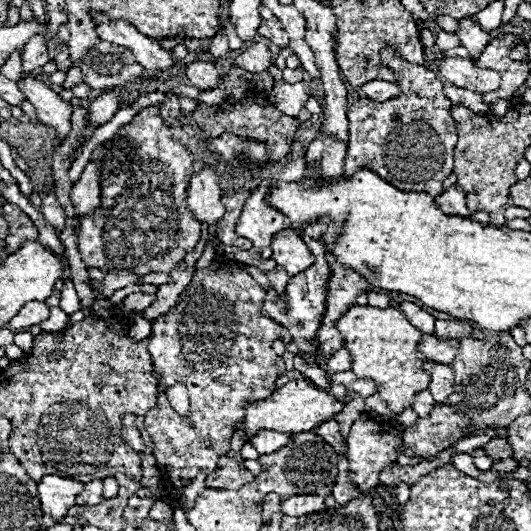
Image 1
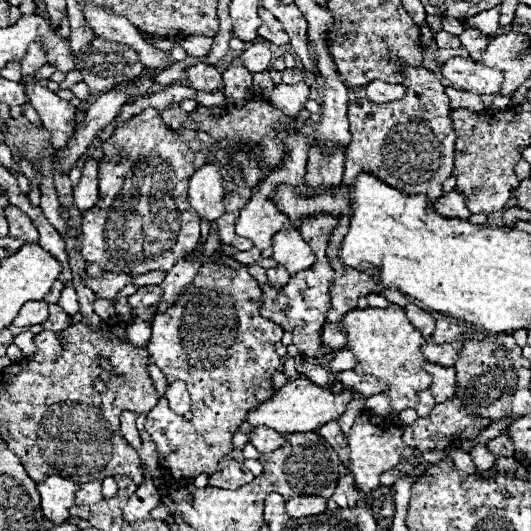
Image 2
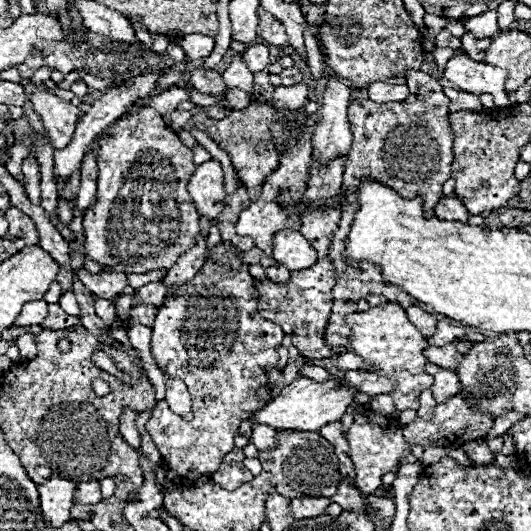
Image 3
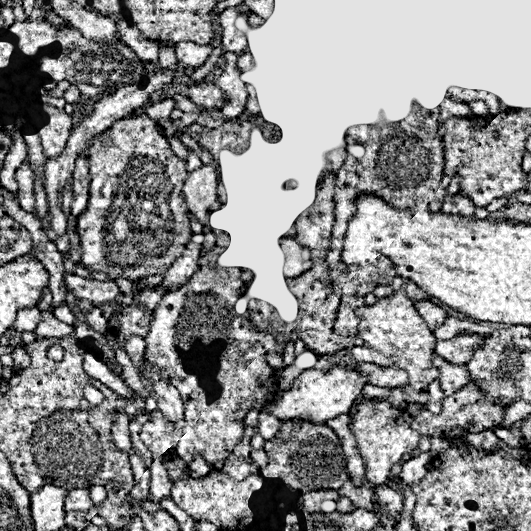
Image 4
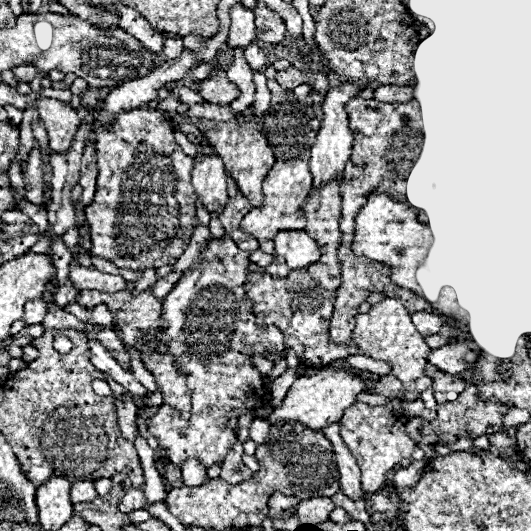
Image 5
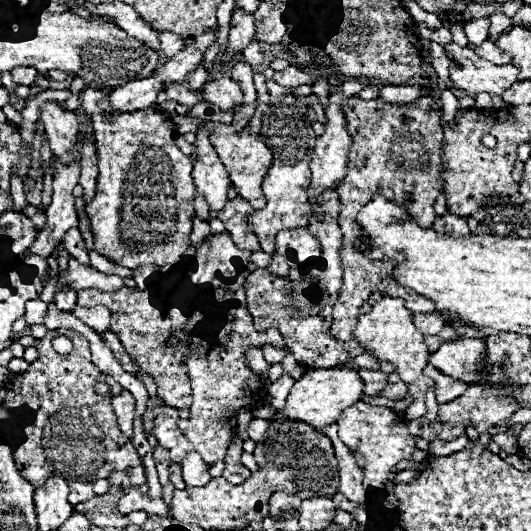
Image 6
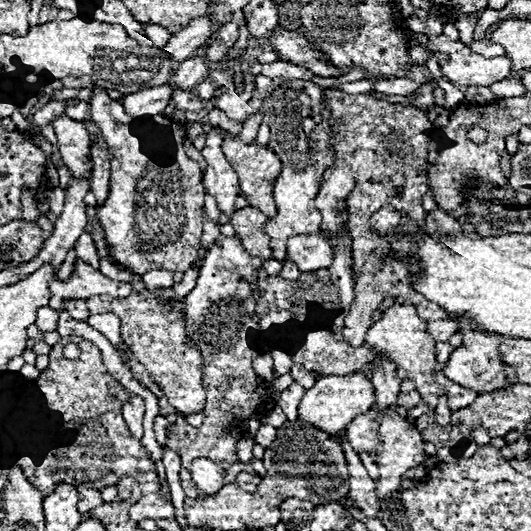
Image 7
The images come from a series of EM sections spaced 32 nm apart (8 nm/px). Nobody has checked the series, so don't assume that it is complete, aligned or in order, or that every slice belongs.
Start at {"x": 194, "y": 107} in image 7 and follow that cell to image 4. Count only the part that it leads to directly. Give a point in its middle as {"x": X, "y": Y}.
{"x": 184, "y": 104}

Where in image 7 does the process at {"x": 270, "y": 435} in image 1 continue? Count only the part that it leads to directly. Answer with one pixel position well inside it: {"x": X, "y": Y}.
{"x": 265, "y": 436}

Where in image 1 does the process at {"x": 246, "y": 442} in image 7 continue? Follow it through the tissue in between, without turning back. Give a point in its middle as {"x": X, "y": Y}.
{"x": 230, "y": 475}

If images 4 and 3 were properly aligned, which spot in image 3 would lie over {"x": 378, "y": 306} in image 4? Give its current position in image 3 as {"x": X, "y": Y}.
{"x": 371, "y": 314}

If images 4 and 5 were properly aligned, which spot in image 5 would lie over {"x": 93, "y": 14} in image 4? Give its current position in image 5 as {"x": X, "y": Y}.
{"x": 100, "y": 6}

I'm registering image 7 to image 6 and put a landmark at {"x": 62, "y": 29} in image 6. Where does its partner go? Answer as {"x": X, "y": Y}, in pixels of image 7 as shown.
{"x": 72, "y": 36}

